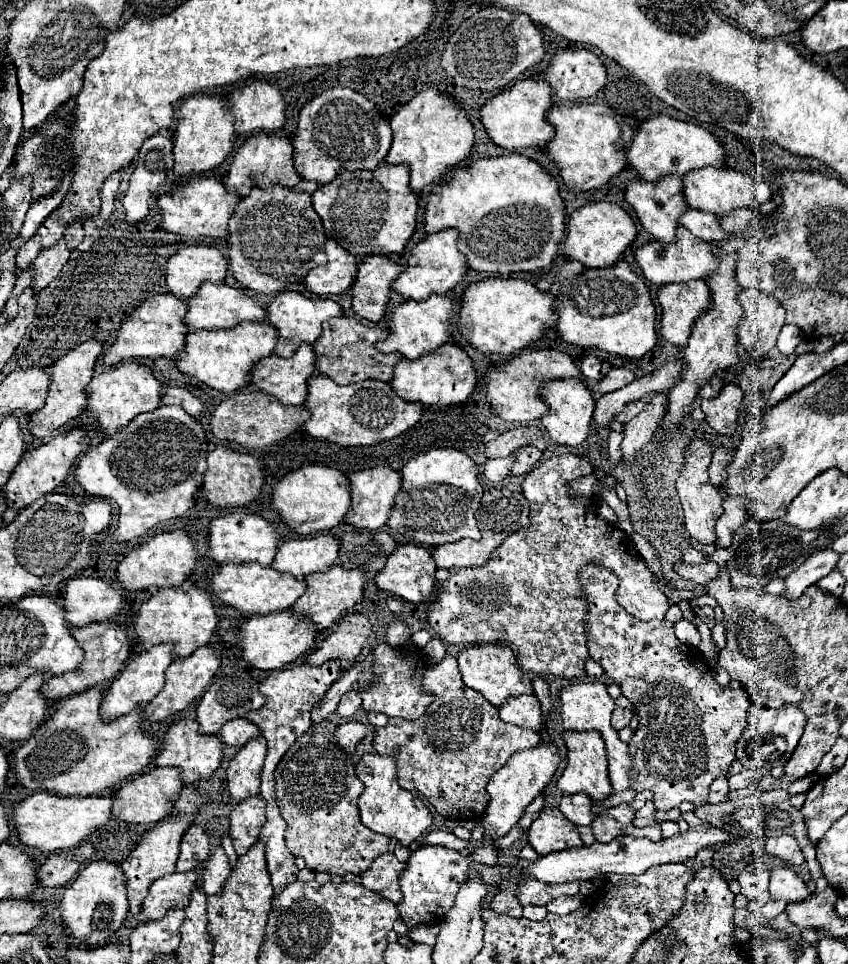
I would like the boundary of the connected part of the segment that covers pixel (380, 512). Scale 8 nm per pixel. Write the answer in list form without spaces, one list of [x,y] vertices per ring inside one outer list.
[[[374,467],[374,469],[364,469],[364,471],[350,473],[348,481],[350,481],[352,505],[350,505],[348,515],[344,517],[344,523],[352,525],[352,527],[358,527],[358,529],[370,529],[370,531],[380,529],[390,517],[394,499],[400,491],[400,485],[402,485],[402,475],[396,473],[390,467]]]

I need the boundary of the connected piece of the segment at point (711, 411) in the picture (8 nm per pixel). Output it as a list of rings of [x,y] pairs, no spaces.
[[[726,383],[720,391],[718,397],[714,399],[702,399],[702,411],[706,415],[708,425],[722,433],[722,435],[732,435],[736,429],[736,419],[738,419],[738,409],[742,403],[742,391],[734,383]]]

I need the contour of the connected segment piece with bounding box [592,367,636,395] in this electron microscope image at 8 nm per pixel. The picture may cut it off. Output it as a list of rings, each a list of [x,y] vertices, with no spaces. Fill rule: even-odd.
[[[614,367],[614,369],[610,369],[610,371],[598,381],[592,389],[594,389],[594,393],[598,393],[598,395],[606,395],[606,393],[612,393],[612,391],[616,391],[616,389],[626,387],[626,385],[632,383],[634,379],[636,379],[636,375],[634,375],[632,371]]]

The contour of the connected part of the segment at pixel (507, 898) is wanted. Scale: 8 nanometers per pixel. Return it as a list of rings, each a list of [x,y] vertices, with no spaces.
[[[498,891],[494,895],[494,899],[490,901],[490,909],[502,915],[510,915],[510,917],[522,917],[522,905],[518,903],[518,899],[508,893],[508,891]]]

